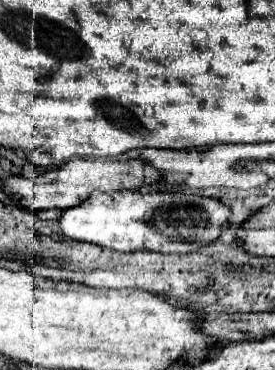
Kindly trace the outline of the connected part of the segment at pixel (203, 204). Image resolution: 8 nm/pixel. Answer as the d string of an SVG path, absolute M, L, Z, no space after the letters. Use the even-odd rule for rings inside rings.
M140 191L92 193L82 205L66 209L58 227L68 239L102 245L120 253L152 249L158 253L190 253L210 245L228 225L230 209L216 199L176 191L176 197L146 197Z

